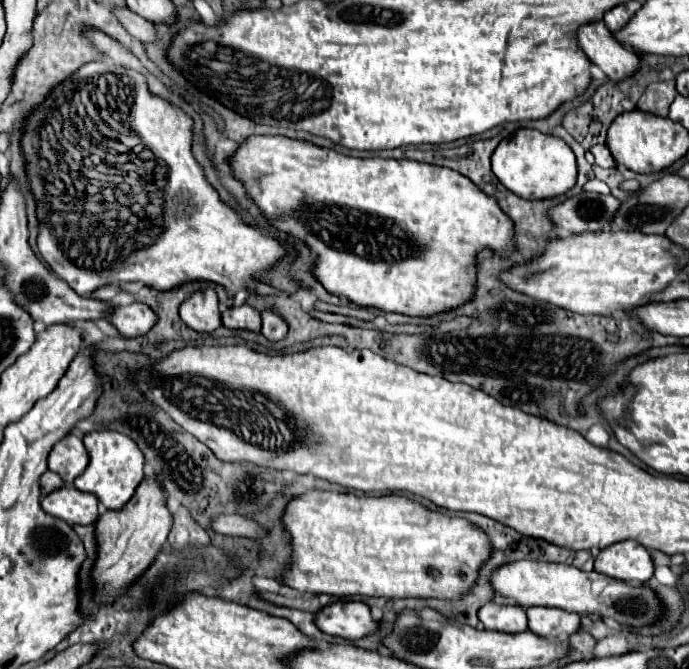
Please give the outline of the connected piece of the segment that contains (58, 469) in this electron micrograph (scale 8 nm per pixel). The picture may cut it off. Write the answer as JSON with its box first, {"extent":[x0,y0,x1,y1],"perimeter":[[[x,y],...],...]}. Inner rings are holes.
{"extent":[47,434,89,486],"perimeter":[[[67,434],[59,440],[47,458],[49,470],[59,474],[67,486],[73,486],[73,480],[87,468],[89,454],[79,436]]]}

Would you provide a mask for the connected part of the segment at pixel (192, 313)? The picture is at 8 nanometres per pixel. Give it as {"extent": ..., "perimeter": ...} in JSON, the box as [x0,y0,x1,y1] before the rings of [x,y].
{"extent":[179,286,221,332],"perimeter":[[[207,286],[199,292],[193,292],[181,306],[179,306],[181,320],[197,330],[197,332],[213,332],[221,326],[221,312],[219,312],[219,298],[213,286]]]}

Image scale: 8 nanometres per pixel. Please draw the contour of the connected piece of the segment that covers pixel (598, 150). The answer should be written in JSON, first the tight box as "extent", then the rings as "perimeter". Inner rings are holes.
{"extent":[589,144,615,168],"perimeter":[[[597,144],[597,146],[591,148],[589,152],[595,156],[595,164],[599,164],[601,168],[611,168],[611,166],[615,166],[615,160],[613,160],[613,156],[611,156],[611,152],[609,152],[609,148],[607,148],[605,144]]]}

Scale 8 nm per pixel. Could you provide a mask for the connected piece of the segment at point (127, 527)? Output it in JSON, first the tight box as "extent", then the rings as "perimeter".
{"extent":[91,480,171,604],"perimeter":[[[143,480],[135,492],[135,496],[121,510],[107,510],[95,522],[95,542],[97,542],[97,558],[91,568],[91,588],[97,594],[97,604],[113,604],[117,598],[125,596],[131,584],[153,564],[157,554],[161,552],[171,530],[171,514],[165,508],[165,496],[159,482]]]}

